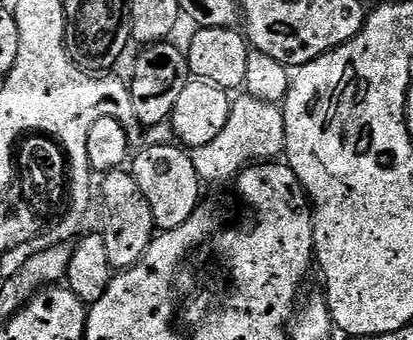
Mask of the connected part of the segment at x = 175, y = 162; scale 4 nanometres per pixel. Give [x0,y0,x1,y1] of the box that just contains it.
[132,143,204,232]

